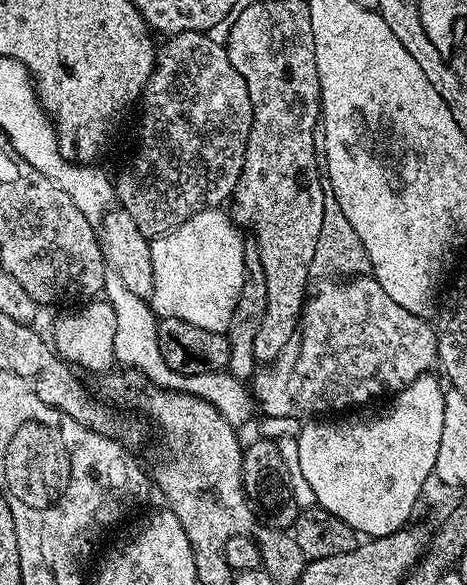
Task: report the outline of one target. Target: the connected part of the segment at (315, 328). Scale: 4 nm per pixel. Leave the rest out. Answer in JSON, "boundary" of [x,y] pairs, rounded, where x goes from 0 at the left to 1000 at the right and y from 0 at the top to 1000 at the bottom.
{"boundary":[[[747,474],[732,480],[741,482],[719,482],[713,489],[690,491],[677,504],[670,501],[653,515],[642,540],[638,573],[645,605],[630,641],[630,682],[642,701],[670,701],[677,711],[702,711],[709,701],[779,694],[803,680],[829,682],[854,674],[880,653],[919,638],[927,631],[925,624],[936,624],[942,602],[927,552],[844,520],[805,475]]]}

